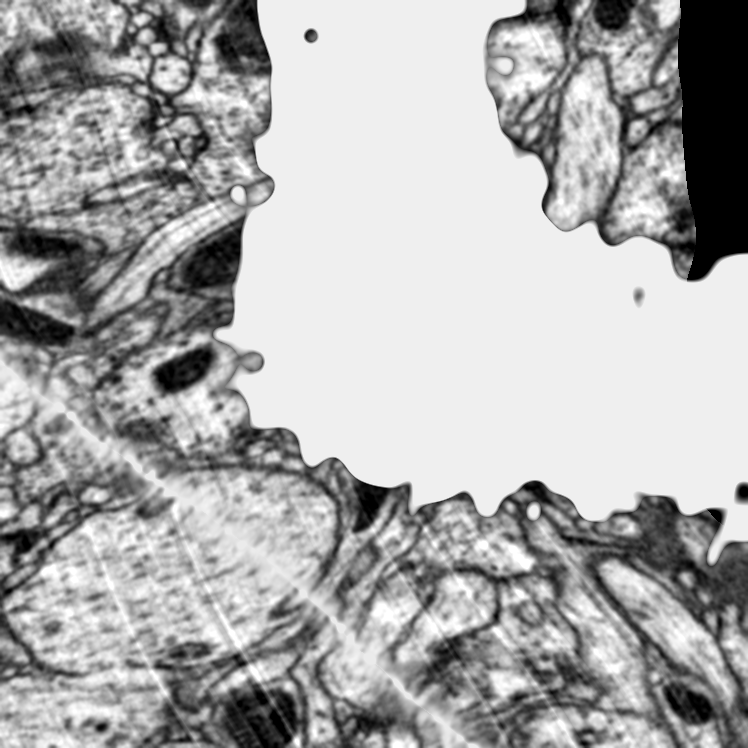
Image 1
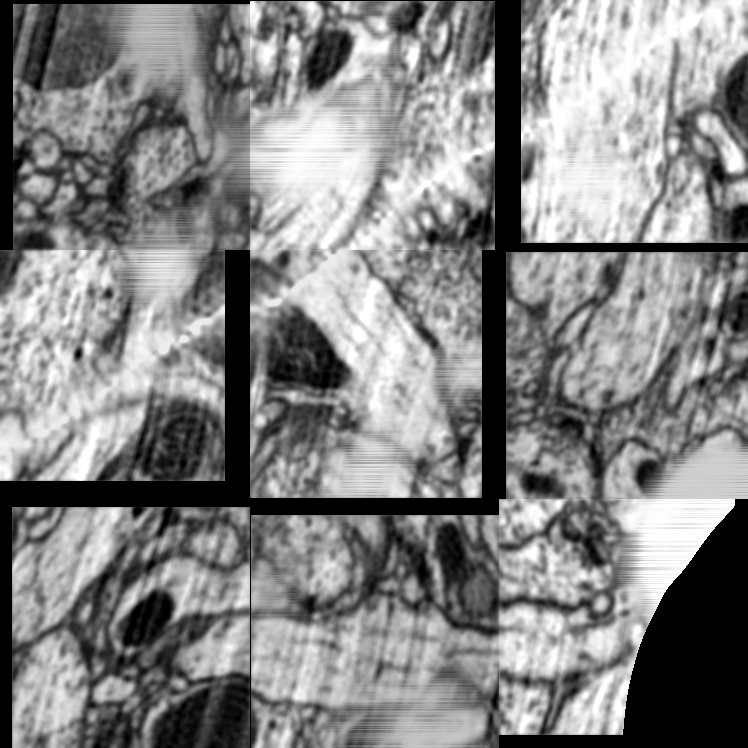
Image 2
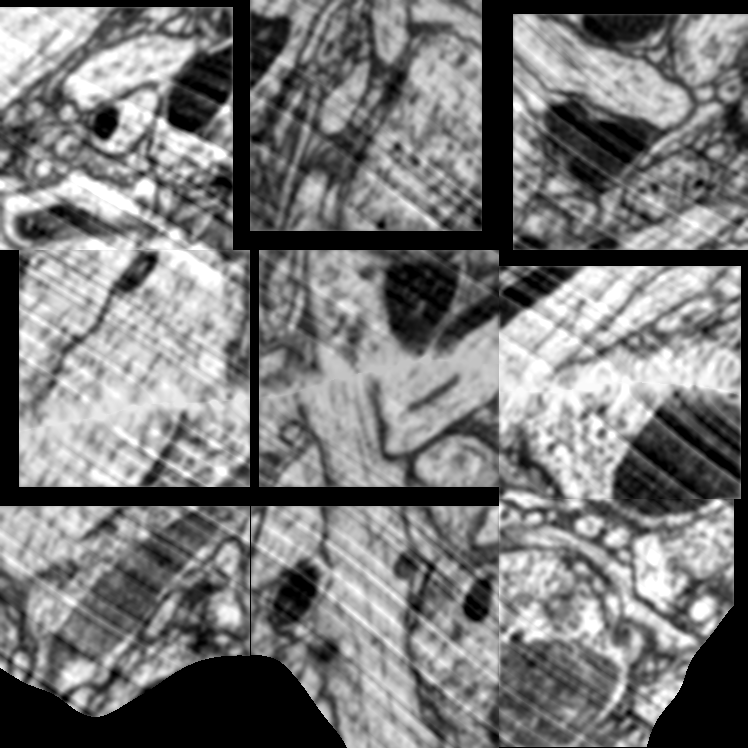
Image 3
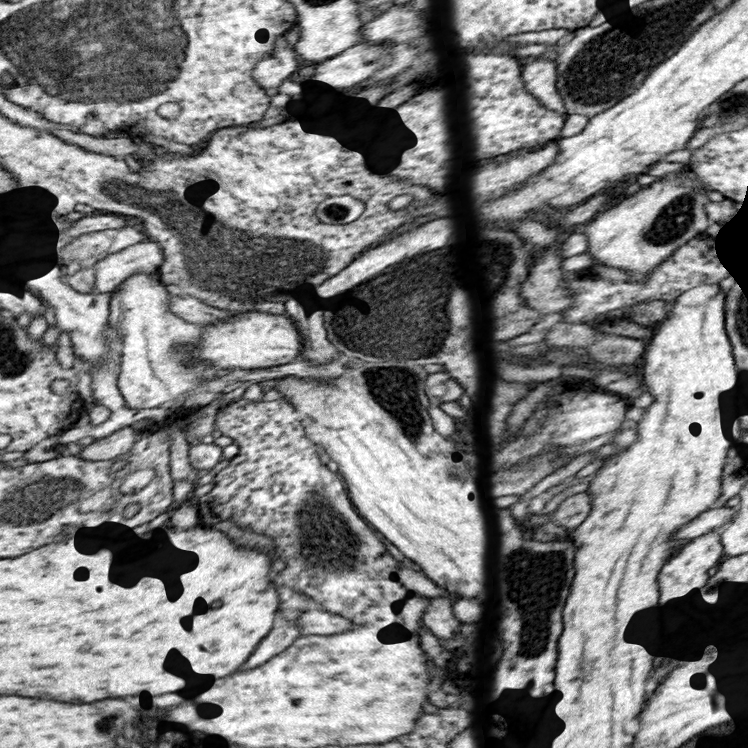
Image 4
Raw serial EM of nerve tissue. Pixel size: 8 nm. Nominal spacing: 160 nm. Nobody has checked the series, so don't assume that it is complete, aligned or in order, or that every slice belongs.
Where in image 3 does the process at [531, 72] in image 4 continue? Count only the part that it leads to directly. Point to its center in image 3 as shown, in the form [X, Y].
[693, 312]

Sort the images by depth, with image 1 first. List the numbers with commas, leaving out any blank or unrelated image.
1, 3, 2, 4

